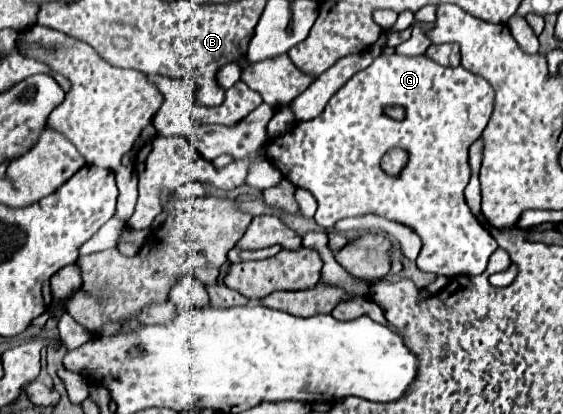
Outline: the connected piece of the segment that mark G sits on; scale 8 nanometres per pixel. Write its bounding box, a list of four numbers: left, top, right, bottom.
[267,54,499,276]

